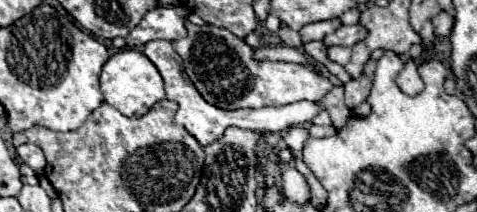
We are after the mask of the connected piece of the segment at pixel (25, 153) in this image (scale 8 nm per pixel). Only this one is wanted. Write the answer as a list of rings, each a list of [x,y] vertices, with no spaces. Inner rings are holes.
[[[20,145],[20,147],[16,149],[16,153],[18,153],[20,159],[22,159],[28,167],[32,167],[36,173],[42,173],[42,171],[44,171],[46,159],[44,159],[44,153],[42,153],[40,147],[36,147],[36,145]]]

